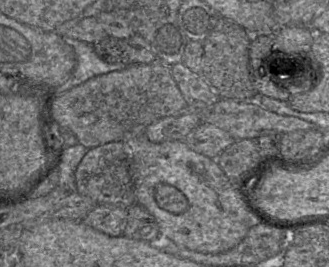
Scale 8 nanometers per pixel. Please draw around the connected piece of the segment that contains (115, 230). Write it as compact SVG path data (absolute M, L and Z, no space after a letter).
M99 204L83 219L83 222L107 235L122 236L127 224L127 208Z

